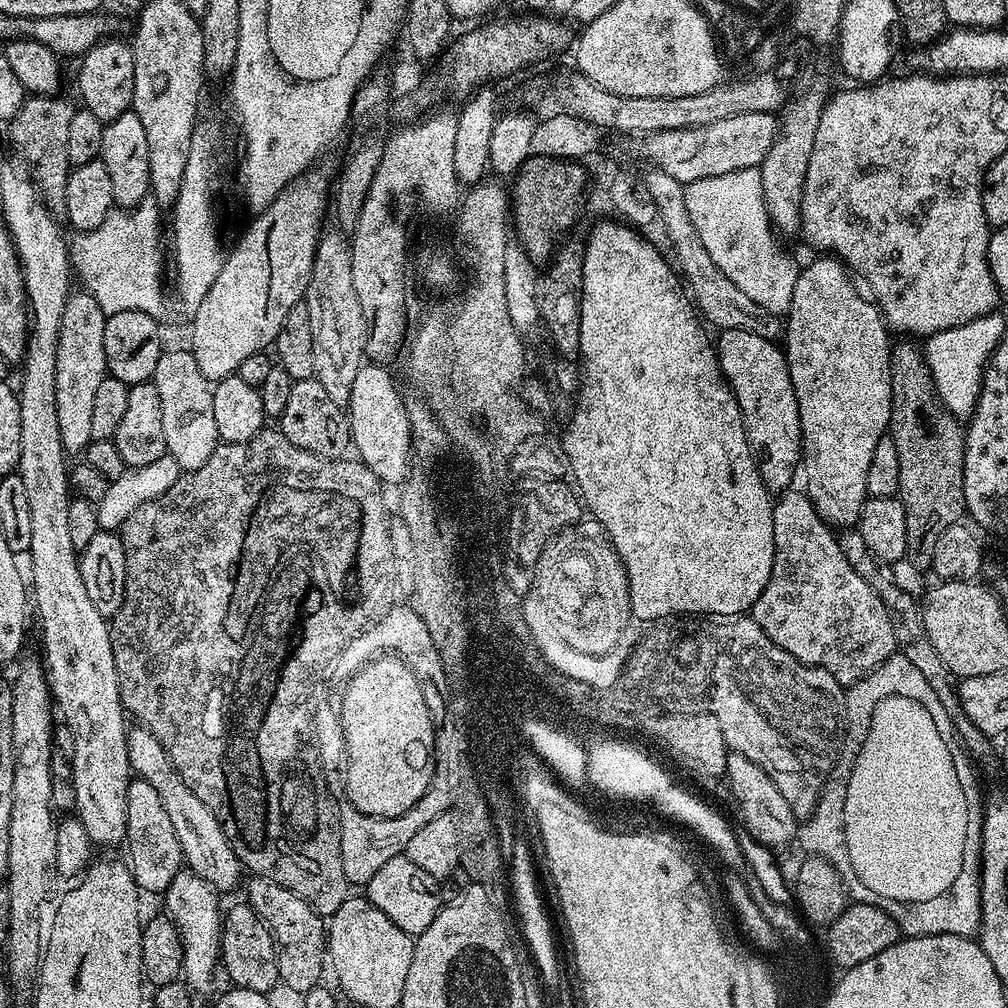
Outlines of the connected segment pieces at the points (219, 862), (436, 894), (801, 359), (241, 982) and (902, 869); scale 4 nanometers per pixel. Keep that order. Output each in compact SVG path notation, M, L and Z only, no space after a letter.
M143 726L135 727L127 729L128 765L139 779L150 782L150 786L158 790L158 798L162 798L162 806L166 806L166 814L170 814L174 834L178 834L183 863L194 874L198 874L198 878L210 882L210 886L217 892L227 894L239 882L242 865L234 854L218 818L214 818L210 806L203 804L198 794L194 794L194 790L190 790L186 782L182 782L182 774L174 770L162 742L154 738L152 731Z
M401 854L390 858L390 862L383 863L375 871L366 885L366 899L378 910L382 910L382 914L386 914L386 918L390 918L390 922L394 922L398 930L415 938L421 936L426 926L430 926L430 922L434 922L434 918L440 913L442 888L436 878L422 870L408 856Z
M812 268L801 275L796 292L792 295L792 309L786 313L788 365L802 414L800 447L803 487L825 524L840 530L859 521L864 501L869 497L866 473L870 467L870 458L874 454L874 446L878 446L880 439L888 432L892 373L892 360L888 356L890 340L876 319L875 311L861 300L855 300L830 269Z
M240 902L232 909L225 911L220 925L220 960L222 972L232 979L231 983L238 988L254 990L255 992L271 993L272 987L277 987L280 975L276 961L276 943L272 940L270 930L264 925L264 920L254 914L248 903Z
M894 654L889 660L878 665L870 676L864 676L857 684L847 689L844 710L847 727L848 724L852 727L852 737L848 740L848 760L841 759L833 763L828 779L824 781L824 787L820 790L820 799L816 801L816 807L813 808L811 816L799 825L798 844L805 848L803 850L805 853L829 860L834 870L838 870L847 895L853 901L878 906L884 913L890 914L895 918L904 936L954 934L975 937L981 922L980 886L974 886L972 878L966 880L960 878L960 884L954 884L960 872L960 855L964 852L965 819L964 792L960 792L960 780L956 780L956 772L971 772L974 768L968 756L960 760L966 753L956 731L952 729L946 710L942 710L942 702L938 702L938 697L935 696L934 690L930 690L921 672L910 662L906 662L904 656Z

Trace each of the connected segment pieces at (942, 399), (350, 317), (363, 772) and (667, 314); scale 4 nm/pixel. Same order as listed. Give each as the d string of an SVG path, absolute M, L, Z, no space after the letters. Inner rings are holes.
M990 316L958 326L954 330L930 334L919 341L918 358L925 372L925 379L929 382L933 400L937 407L946 413L948 419L958 422L965 430L970 426L970 422L978 418L984 378L1000 343L1006 339L1002 321L1000 316Z
M328 230L321 236L303 296L309 303L309 321L313 333L313 375L321 379L333 401L345 409L351 403L357 374L364 364L368 318L353 278L349 241L344 240L338 231Z
M380 654L368 662L365 668L353 674L340 700L338 721L344 732L344 741L349 744L352 759L352 771L348 772L348 791L362 814L377 812L384 813L384 818L394 818L398 814L406 814L406 810L410 810L410 806L414 806L414 802L426 794L434 771L438 732L435 727L432 729L434 719L427 710L423 688L419 678L412 673L411 666L395 654Z
M610 207L610 208L609 208L609 209L608 209L608 210L602 210L602 211L600 211L600 212L598 212L598 213L595 213L595 215L593 215L593 216L592 216L592 217L591 217L591 218L592 218L592 219L593 219L593 220L592 220L592 221L590 221L590 222L589 222L589 224L588 224L588 226L587 226L587 228L586 228L586 230L585 230L585 231L584 231L584 232L583 232L583 234L582 234L582 238L581 238L581 239L580 239L580 238L579 238L579 240L578 240L578 248L579 248L579 250L580 250L580 263L579 263L579 277L580 277L580 279L581 279L581 288L580 288L580 321L579 321L579 322L578 322L578 334L577 334L577 335L576 335L576 347L575 347L575 349L574 349L574 352L575 352L575 355L578 355L578 356L581 356L581 358L582 358L582 359L583 359L583 360L584 360L584 366L583 366L583 367L582 367L582 368L583 368L583 369L585 369L585 370L586 370L586 372L587 372L587 374L588 374L588 386L587 386L587 389L586 389L586 395L588 395L588 398L586 398L586 399L584 399L584 397L583 397L583 398L582 398L582 399L581 399L581 400L580 400L580 401L577 401L577 404L576 404L576 408L575 408L575 409L574 409L574 410L570 410L570 415L569 415L569 416L563 416L563 417L562 417L562 418L556 418L556 420L557 420L557 421L558 421L558 423L559 423L559 424L560 424L560 425L562 425L562 427L563 427L563 428L565 428L565 430L564 430L564 445L566 445L566 446L567 446L567 447L568 447L568 450L569 450L569 453L570 453L570 456L571 456L571 457L572 457L572 458L573 458L573 459L574 459L574 460L576 460L576 461L577 461L577 462L578 462L578 465L577 465L577 469L578 469L578 476L579 476L579 477L580 477L580 479L581 479L581 481L580 481L580 484L584 484L584 489L586 489L586 494L587 494L587 495L588 495L588 496L589 496L589 498L591 498L591 499L592 499L592 504L593 504L593 506L595 506L595 508L597 508L597 510L598 510L598 511L599 511L599 512L600 512L600 522L602 522L602 526L607 526L607 528L609 528L609 530L610 530L610 536L609 536L609 538L608 538L608 539L609 539L609 540L610 540L610 541L611 541L611 544L612 544L612 546L613 546L613 548L614 548L614 550L615 550L615 551L616 551L616 552L617 552L617 553L618 553L618 554L619 554L619 555L620 555L620 557L622 557L622 559L623 559L623 560L624 560L624 561L625 561L625 562L626 562L626 566L630 566L630 570L631 570L631 571L632 571L632 594L633 594L633 596L635 596L635 597L636 597L636 599L637 599L637 600L640 600L640 605L641 605L641 609L642 609L642 612L643 612L643 614L645 614L645 615L646 615L646 616L661 616L661 614L663 614L663 613L671 613L671 614L673 614L673 616L679 616L679 615L681 615L681 614L715 614L715 615L718 615L718 616L739 616L739 615L741 615L741 614L748 614L748 613L751 613L751 610L752 610L752 607L753 607L753 606L754 606L754 602L758 602L758 598L759 598L759 597L760 597L760 595L761 595L761 594L762 594L762 590L766 590L766 582L767 582L767 581L768 581L768 579L769 579L769 578L770 578L770 570L771 570L771 569L772 569L772 567L773 567L773 566L774 566L774 518L773 518L773 517L772 517L772 506L773 506L773 503L774 503L774 500L773 500L773 497L772 497L772 496L771 496L771 495L770 495L770 493L769 493L769 490L768 490L768 488L767 488L767 486L765 486L765 484L764 484L764 483L763 483L763 482L762 482L762 478L761 478L761 477L760 477L760 465L759 465L759 464L757 464L757 462L756 462L756 453L755 453L755 452L753 452L753 450L752 450L752 446L751 446L751 444L749 444L749 442L748 442L748 433L747 433L747 432L745 432L745 430L744 430L744 427L743 427L743 426L742 426L742 422L741 422L741 421L740 421L740 411L739 411L739 410L738 410L738 402L737 402L737 401L736 401L736 399L735 399L735 398L734 398L734 394L733 394L733 393L732 393L732 391L731 391L731 390L730 390L730 386L729 386L729 385L728 385L728 383L726 383L726 381L725 381L725 380L724 380L724 375L722 375L722 373L721 373L721 372L720 372L720 367L719 367L719 366L718 366L718 365L716 365L716 353L715 353L715 351L714 351L714 348L713 348L713 345L712 345L712 344L711 344L711 343L709 343L709 341L708 341L708 344L707 344L707 342L706 342L706 341L704 341L704 340L703 340L703 338L702 338L702 337L700 337L700 324L699 324L699 322L698 322L698 321L696 321L696 316L697 316L697 317L698 317L698 312L697 312L697 309L696 309L696 308L695 308L695 307L693 307L693 305L692 305L692 304L691 304L691 303L690 303L690 300L689 300L689 297L688 297L688 296L687 296L687 295L686 295L686 292L685 292L685 289L684 289L684 288L683 288L683 287L682 287L682 284L681 284L681 281L680 281L680 280L679 280L679 279L678 279L678 276L677 276L677 273L676 273L676 272L675 272L675 271L674 271L674 268L673 268L673 265L672 265L672 264L671 264L671 263L670 263L670 260L669 260L669 264L670 264L670 265L668 265L668 260L667 260L667 258L666 258L666 257L664 257L664 256L663 256L663 254L662 254L662 253L660 253L660 248L659 248L659 246L658 246L658 245L656 245L656 244L655 244L655 242L654 242L654 241L652 241L652 240L651 240L651 238L650 238L650 237L648 237L648 236L647 236L647 234L646 234L646 233L648 233L648 232L647 232L647 231L645 231L645 229L644 229L644 228L643 228L643 227L640 227L640 226L638 226L638 225L635 225L635 224L633 224L633 223L632 223L632 222L630 222L630 220L628 220L628 218L626 218L626 217L623 217L623 216L622 216L622 215L621 215L621 214L620 214L620 213L618 213L618 212L616 212L616 211L615 211L615 209L613 209L613 208L612 208L612 207Z

